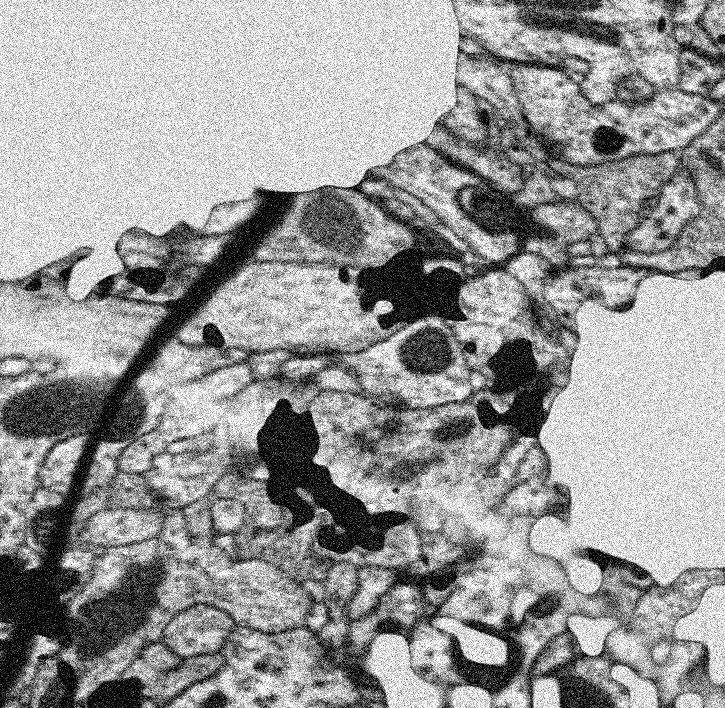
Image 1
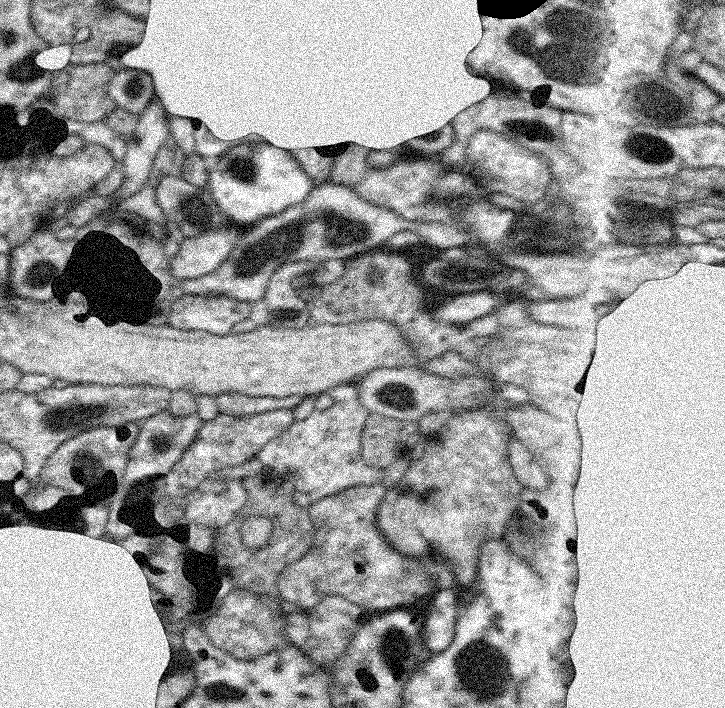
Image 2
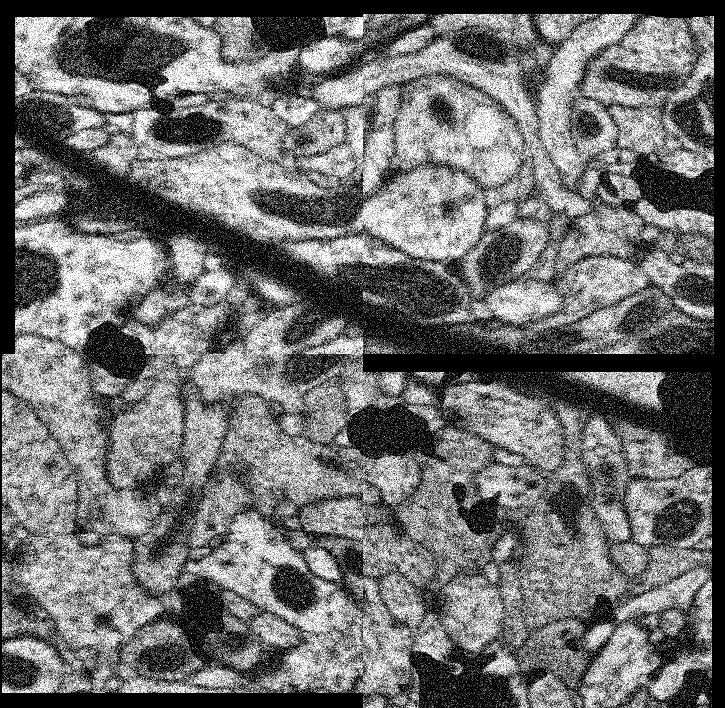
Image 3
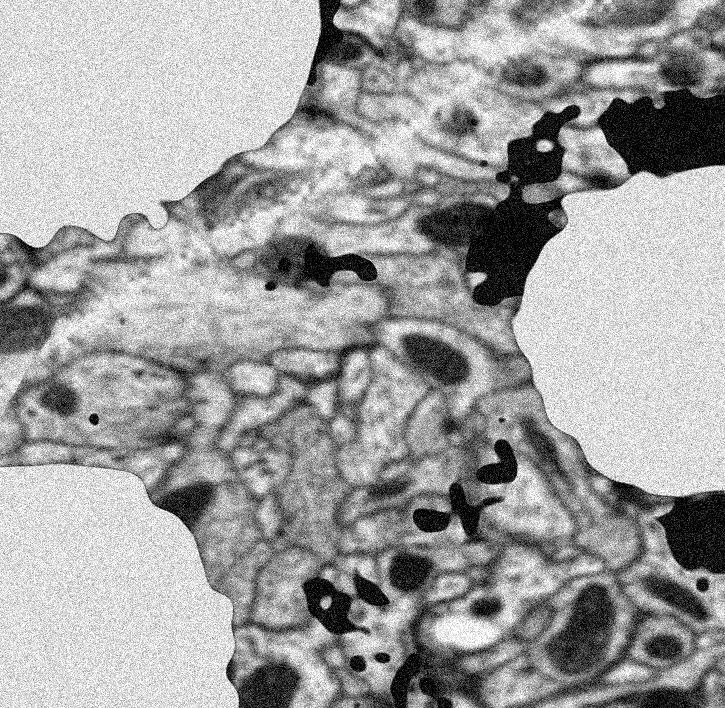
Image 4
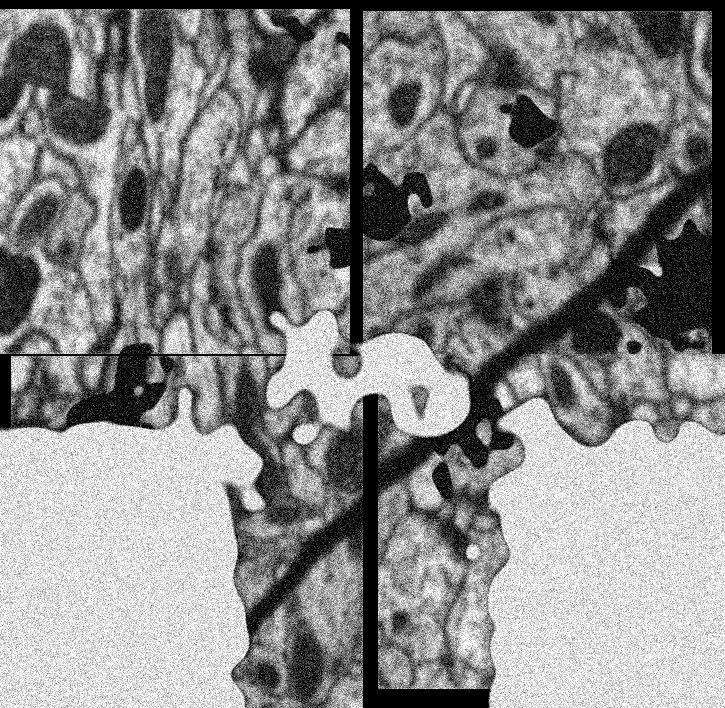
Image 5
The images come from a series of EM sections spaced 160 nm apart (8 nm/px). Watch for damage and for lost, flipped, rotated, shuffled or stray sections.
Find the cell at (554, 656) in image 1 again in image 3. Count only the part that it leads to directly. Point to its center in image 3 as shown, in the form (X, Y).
(272, 632)

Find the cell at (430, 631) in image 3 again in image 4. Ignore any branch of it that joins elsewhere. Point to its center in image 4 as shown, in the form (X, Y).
(260, 679)

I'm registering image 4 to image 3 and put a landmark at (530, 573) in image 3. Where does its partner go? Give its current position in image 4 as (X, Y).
(222, 544)

